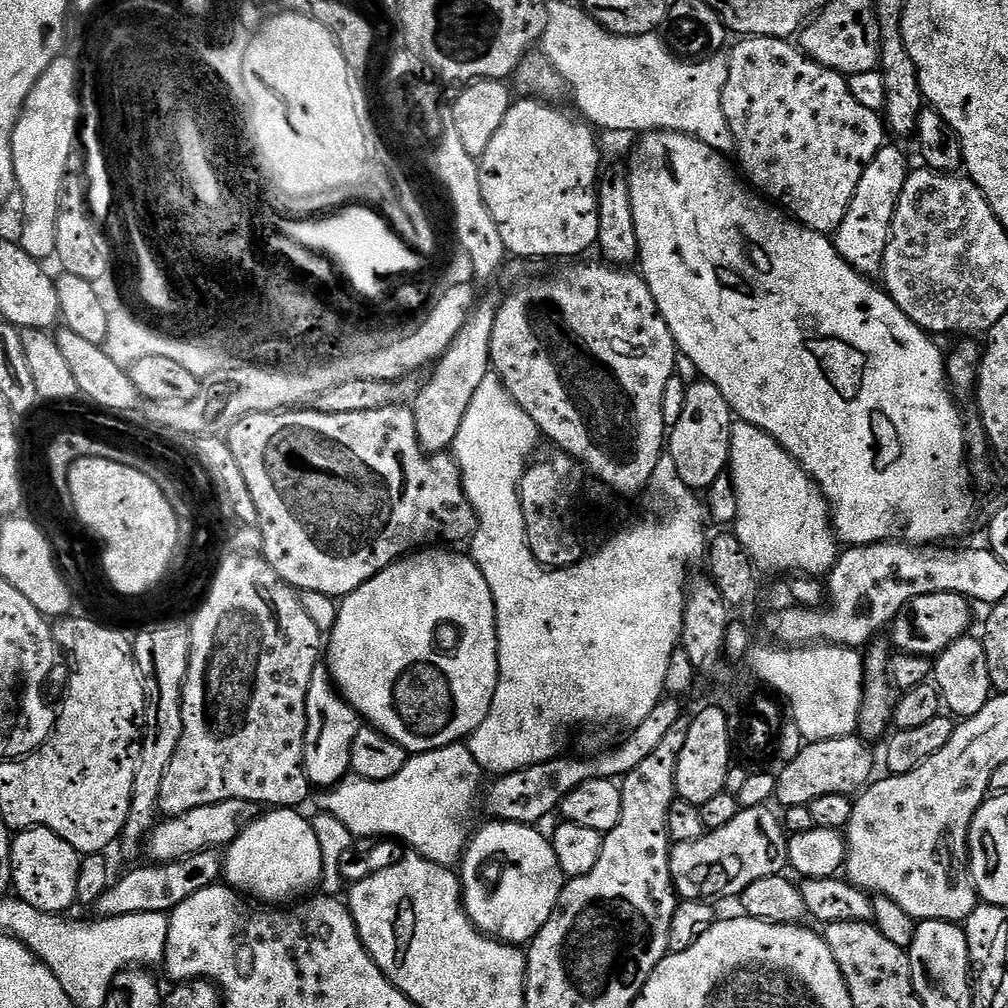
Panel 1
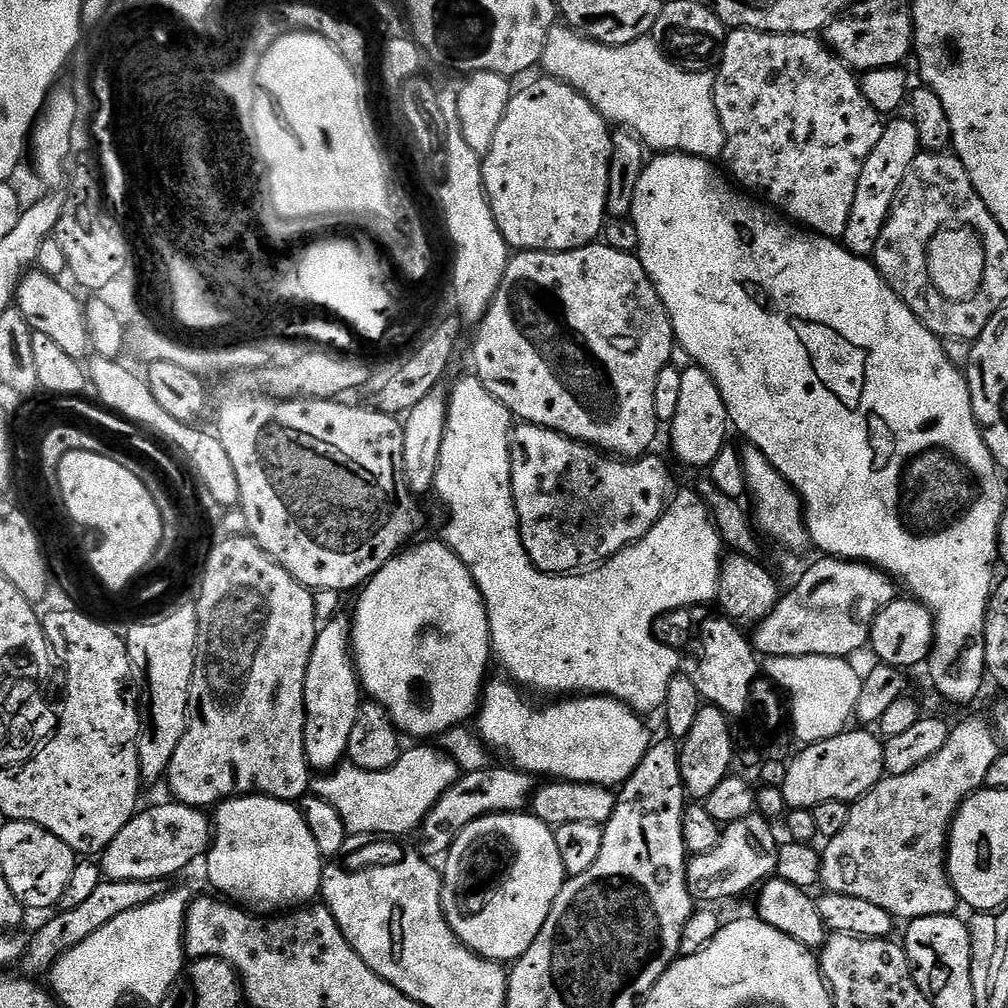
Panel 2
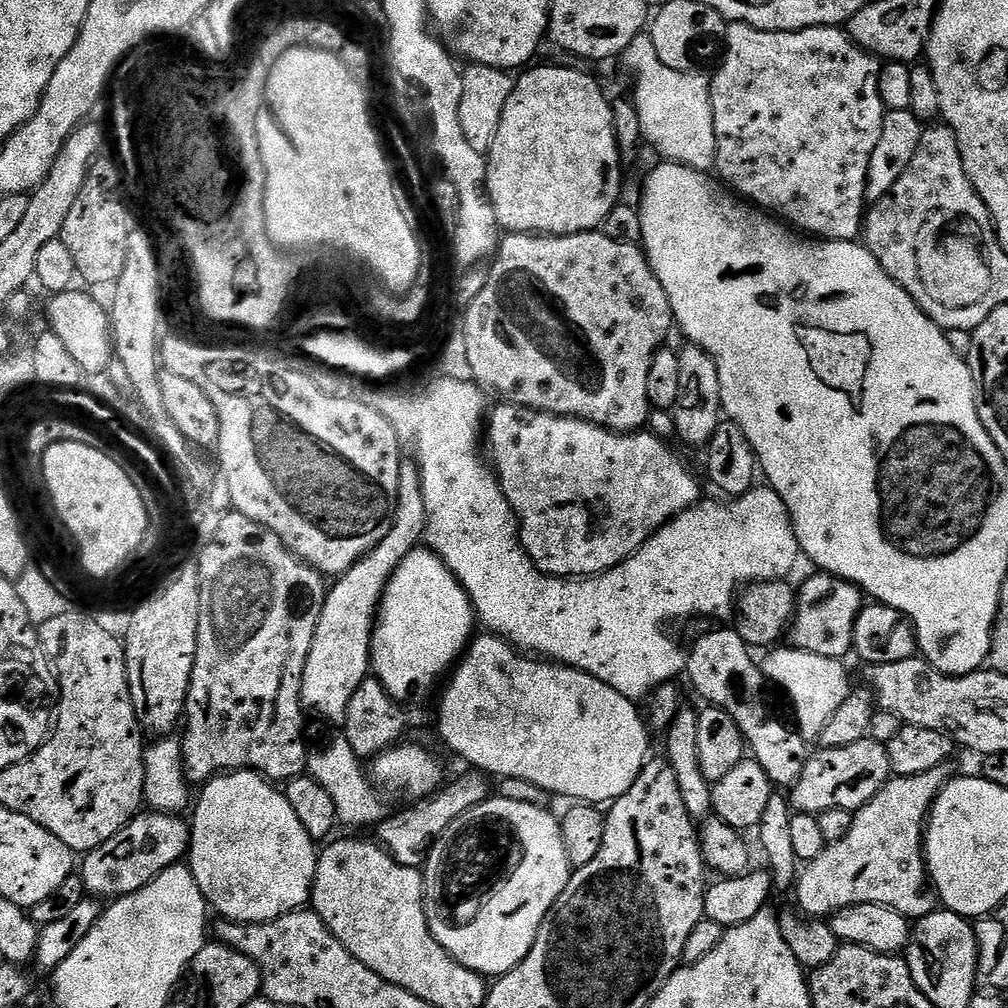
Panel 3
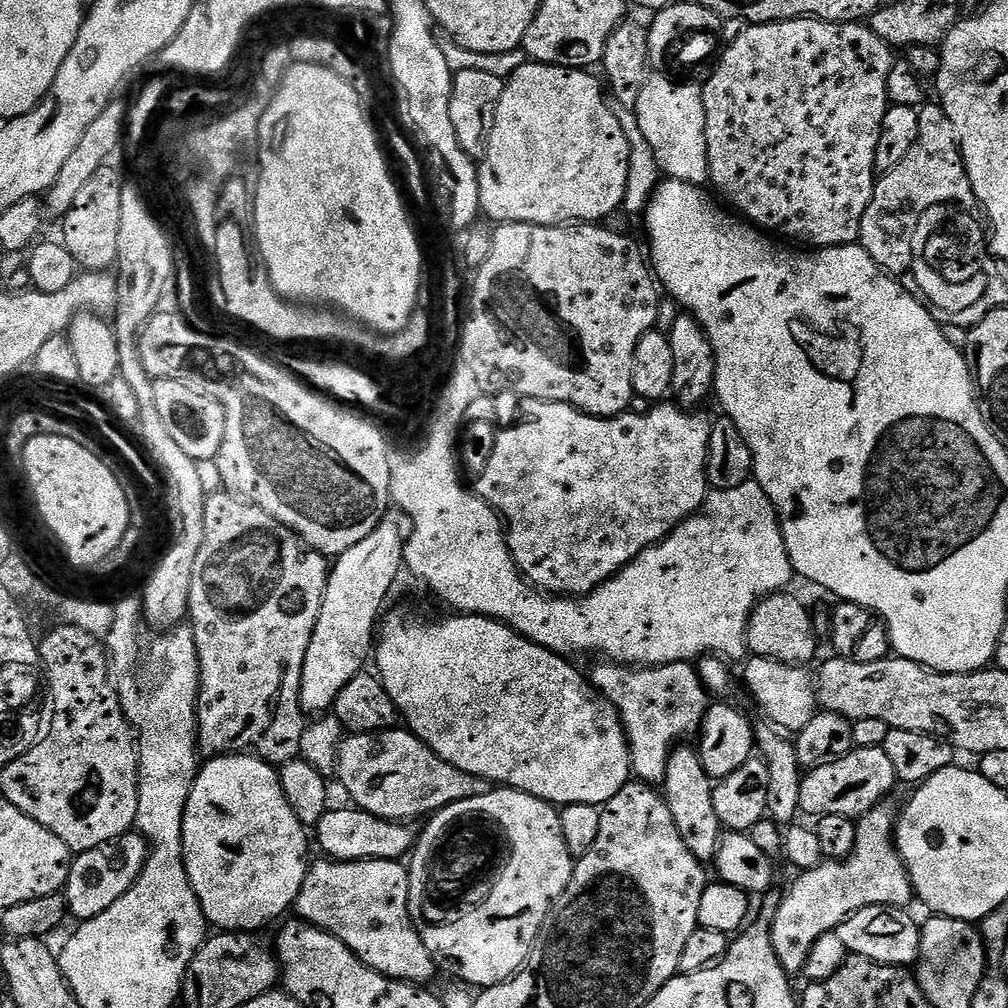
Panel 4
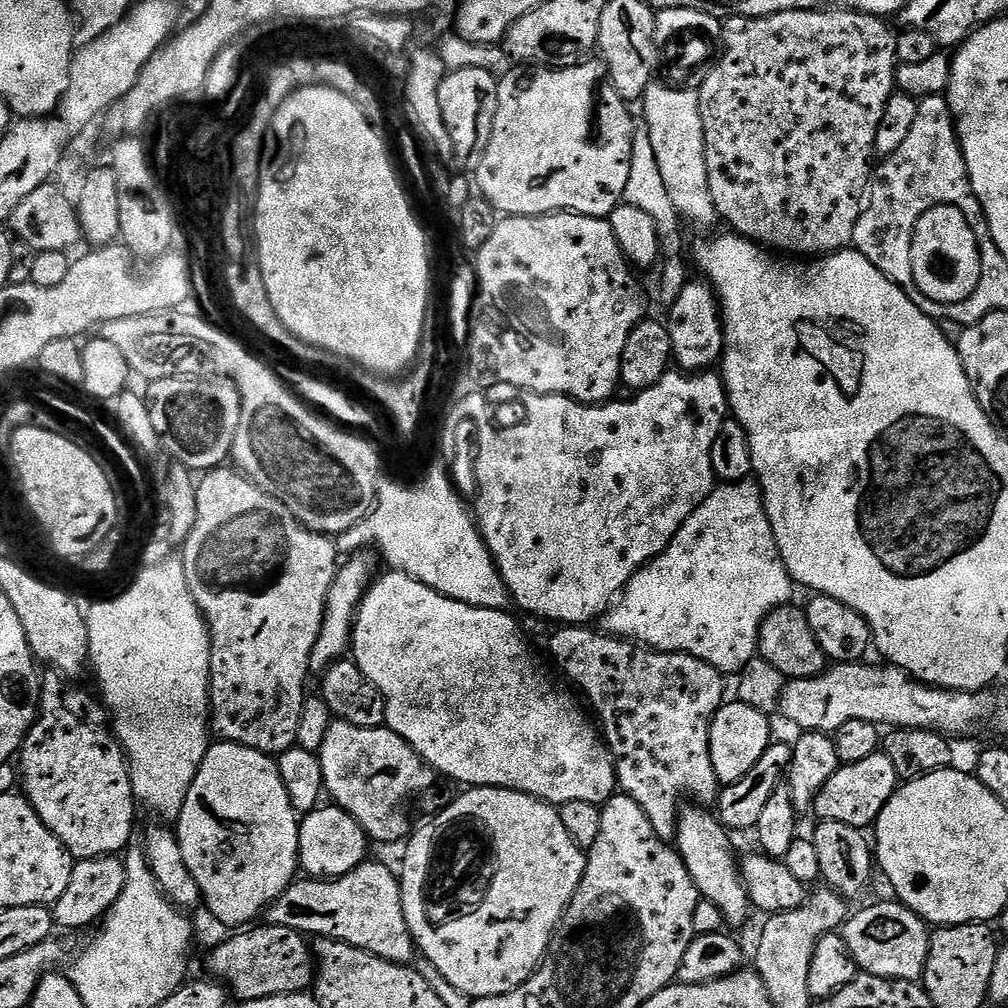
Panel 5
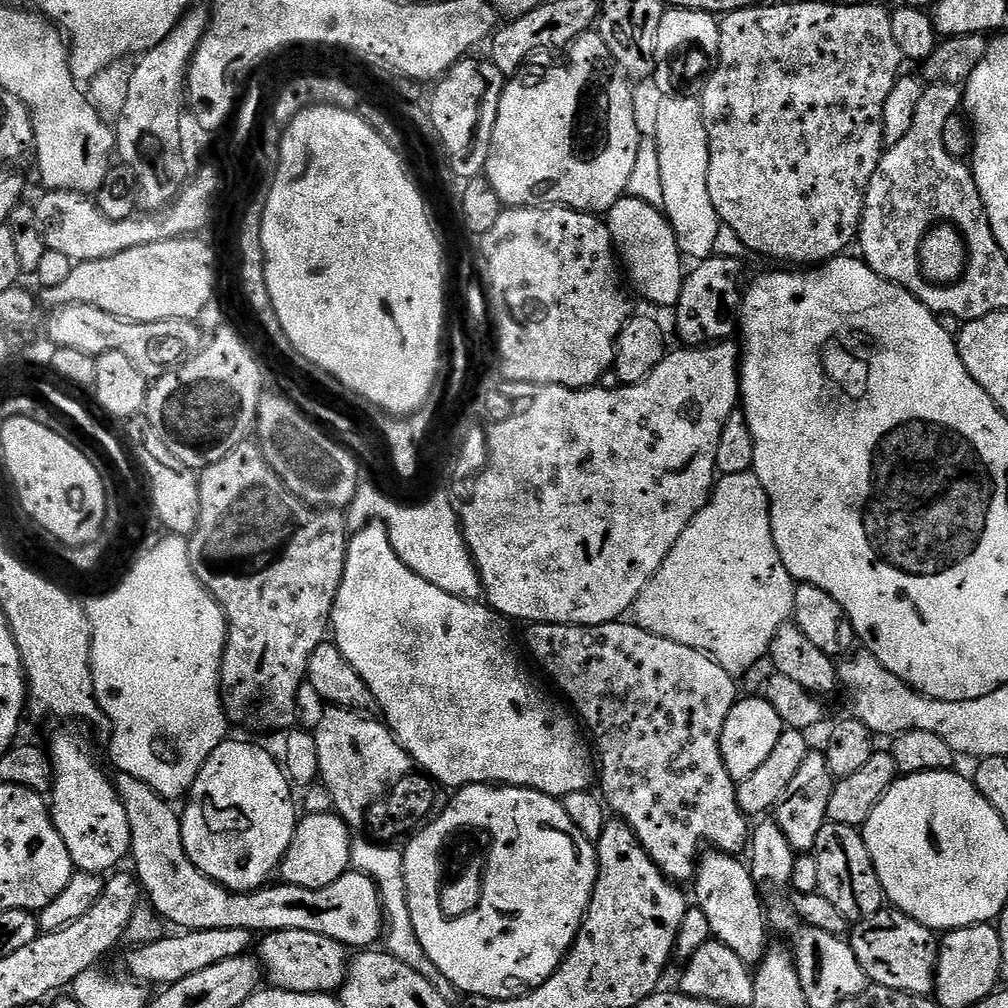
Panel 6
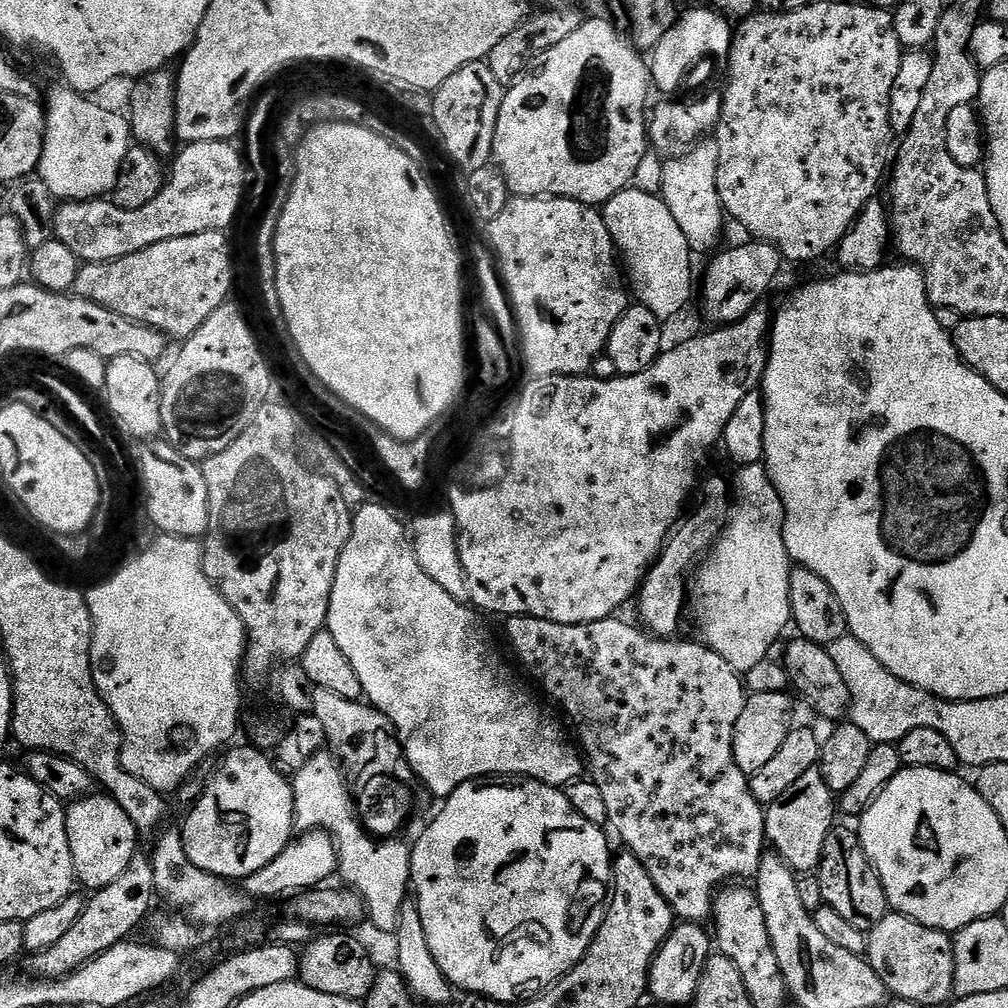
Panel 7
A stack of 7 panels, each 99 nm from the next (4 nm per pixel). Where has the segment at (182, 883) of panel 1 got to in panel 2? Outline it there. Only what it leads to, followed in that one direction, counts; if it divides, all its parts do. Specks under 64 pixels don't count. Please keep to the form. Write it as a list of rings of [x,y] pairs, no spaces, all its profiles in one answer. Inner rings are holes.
[[[104,880],[90,894],[89,900],[81,902],[75,910],[57,911],[56,916],[52,916],[36,933],[32,936],[32,941],[28,944],[28,949],[24,952],[24,957],[20,960],[19,971],[28,978],[47,977],[52,971],[54,962],[62,954],[74,950],[90,934],[98,934],[106,922],[114,922],[118,914],[126,914],[126,910],[138,910],[138,906],[146,906],[146,902],[154,902],[160,896],[165,896],[170,891],[168,880],[143,880],[142,882],[118,882],[117,880]]]

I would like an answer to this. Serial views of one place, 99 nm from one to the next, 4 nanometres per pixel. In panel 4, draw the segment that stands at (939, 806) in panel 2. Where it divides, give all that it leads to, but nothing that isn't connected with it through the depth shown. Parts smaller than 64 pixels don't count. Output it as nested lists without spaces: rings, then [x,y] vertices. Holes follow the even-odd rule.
[[[877,806],[870,809],[865,816],[859,817],[856,825],[856,846],[852,855],[845,860],[825,859],[824,863],[816,868],[811,868],[808,872],[800,872],[797,880],[792,884],[792,889],[788,893],[786,891],[783,893],[780,906],[770,921],[770,931],[778,960],[790,974],[803,973],[808,955],[814,950],[818,938],[822,938],[827,932],[835,932],[839,924],[846,922],[846,918],[850,918],[858,910],[866,906],[894,906],[907,909],[908,903],[913,903],[912,879],[908,876],[908,867],[900,857],[899,849],[896,848],[898,816],[896,812],[892,813],[890,809],[884,807]]]

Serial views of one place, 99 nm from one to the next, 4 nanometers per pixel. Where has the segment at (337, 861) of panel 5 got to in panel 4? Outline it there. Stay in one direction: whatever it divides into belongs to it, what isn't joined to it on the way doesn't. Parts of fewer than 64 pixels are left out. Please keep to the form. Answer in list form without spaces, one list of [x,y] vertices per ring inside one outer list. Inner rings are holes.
[[[355,806],[336,808],[325,812],[314,829],[314,840],[320,843],[325,857],[334,860],[398,860],[403,861],[411,853],[418,832],[411,823],[383,820]]]

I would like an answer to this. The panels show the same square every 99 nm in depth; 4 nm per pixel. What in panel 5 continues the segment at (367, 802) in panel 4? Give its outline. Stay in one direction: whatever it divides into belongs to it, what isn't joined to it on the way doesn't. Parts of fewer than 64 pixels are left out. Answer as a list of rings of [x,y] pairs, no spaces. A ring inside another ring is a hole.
[[[333,719],[318,755],[327,795],[333,796],[333,801],[349,812],[375,843],[377,840],[380,844],[399,845],[413,831],[414,824],[400,807],[438,779],[431,765],[387,726],[360,728],[346,720]]]

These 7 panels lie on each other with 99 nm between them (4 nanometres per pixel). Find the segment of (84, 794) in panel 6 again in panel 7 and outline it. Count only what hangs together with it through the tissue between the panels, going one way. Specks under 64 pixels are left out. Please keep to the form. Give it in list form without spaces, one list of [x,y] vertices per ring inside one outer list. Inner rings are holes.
[[[89,794],[71,801],[64,813],[76,878],[81,885],[85,884],[88,890],[110,886],[110,882],[114,882],[114,878],[119,878],[122,870],[130,866],[130,858],[134,858],[138,850],[138,833],[126,810],[122,810],[122,806],[118,806],[118,802],[111,796],[96,795]]]

